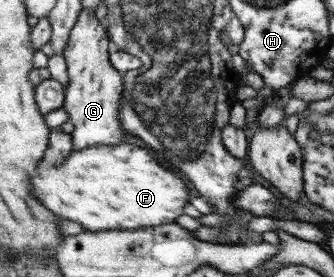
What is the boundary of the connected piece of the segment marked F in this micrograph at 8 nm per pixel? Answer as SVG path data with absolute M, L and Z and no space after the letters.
M124 143L124 145L96 145L92 149L74 151L68 161L54 167L50 163L40 165L40 177L32 177L32 185L36 185L36 195L48 209L60 213L60 217L68 217L87 232L106 232L112 230L126 231L175 223L184 215L186 201L190 201L190 189L186 189L184 179L168 171L160 165L146 149Z

